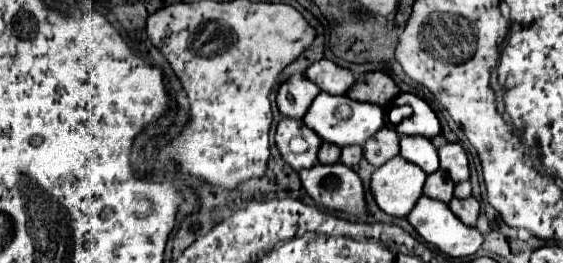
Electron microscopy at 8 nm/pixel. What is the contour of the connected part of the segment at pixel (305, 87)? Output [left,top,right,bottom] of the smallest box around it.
[276,74,320,118]

